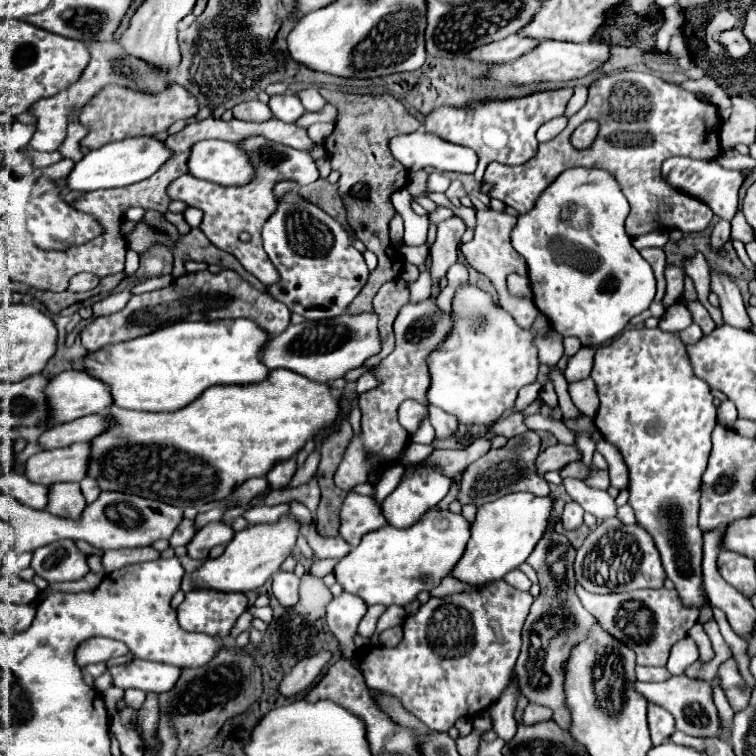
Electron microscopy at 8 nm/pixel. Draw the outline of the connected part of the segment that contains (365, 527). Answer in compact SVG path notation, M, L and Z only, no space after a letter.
M348 494L340 506L340 536L350 544L358 546L360 538L386 524L380 504L372 498L358 500L358 494Z

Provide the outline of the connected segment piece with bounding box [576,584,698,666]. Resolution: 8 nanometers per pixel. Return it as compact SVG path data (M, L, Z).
M576 584L576 596L614 638L622 640L636 652L636 664L640 666L666 666L670 646L684 638L698 620L698 612L684 608L678 600L676 590L666 588L634 590L624 594L594 594Z

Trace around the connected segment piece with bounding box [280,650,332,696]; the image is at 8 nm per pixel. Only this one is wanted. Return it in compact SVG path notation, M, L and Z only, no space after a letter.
M318 650L316 654L302 658L280 682L280 692L284 696L294 696L302 690L308 690L314 682L314 678L320 674L320 670L328 664L330 660L330 652L328 650Z

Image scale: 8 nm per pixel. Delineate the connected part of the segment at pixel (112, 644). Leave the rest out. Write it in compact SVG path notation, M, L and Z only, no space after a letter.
M90 638L90 640L84 640L76 646L76 652L74 652L74 660L80 668L84 668L86 664L94 664L94 662L106 662L108 658L114 658L114 656L122 656L122 654L128 654L128 646L124 642L118 642L118 640L110 640L110 638Z

